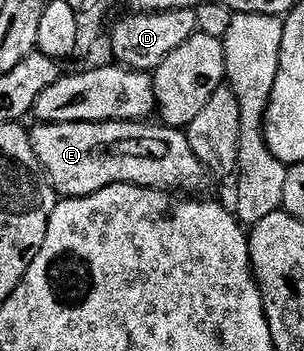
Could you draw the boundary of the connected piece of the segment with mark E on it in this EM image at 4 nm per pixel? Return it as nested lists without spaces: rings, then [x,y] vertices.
[[[143,120],[140,122],[48,122],[38,124],[30,130],[30,139],[32,140],[32,148],[36,152],[36,156],[40,160],[40,164],[46,170],[46,177],[50,179],[50,183],[54,185],[54,191],[62,198],[83,198],[84,196],[92,196],[96,192],[103,190],[105,186],[112,184],[132,184],[133,186],[143,186],[149,190],[165,190],[167,192],[181,192],[183,195],[190,196],[205,184],[208,179],[208,171],[200,160],[196,160],[196,152],[192,152],[192,144],[188,144],[188,136],[185,129],[167,126],[165,124],[157,124],[153,126],[153,121]]]

